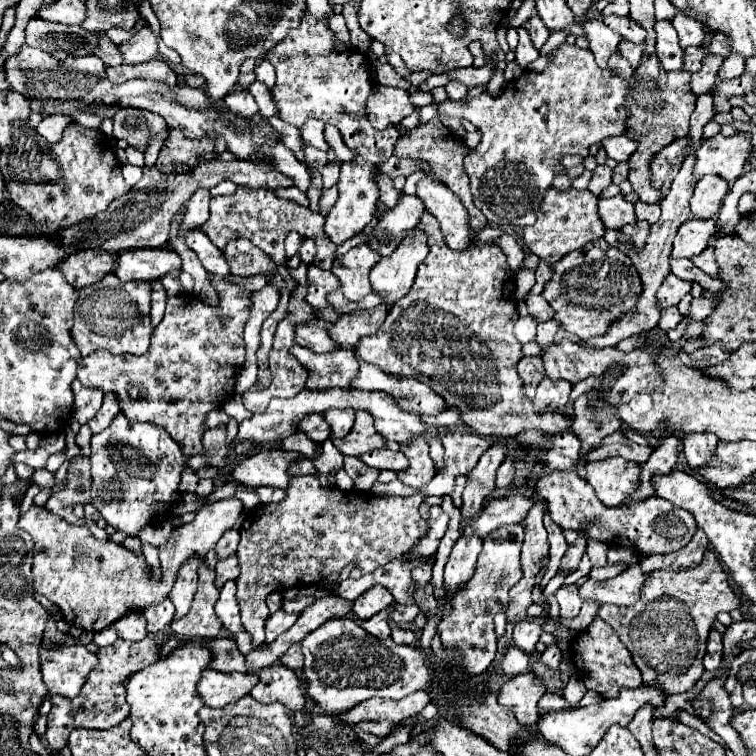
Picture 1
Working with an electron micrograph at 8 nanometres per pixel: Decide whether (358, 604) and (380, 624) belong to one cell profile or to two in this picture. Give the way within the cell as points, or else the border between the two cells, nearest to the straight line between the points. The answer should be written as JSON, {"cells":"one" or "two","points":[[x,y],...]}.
{"cells":"two","points":[[363,621],[367,621],[367,619],[371,619],[371,617],[380,613],[383,609],[388,609],[390,606],[395,605]]}

